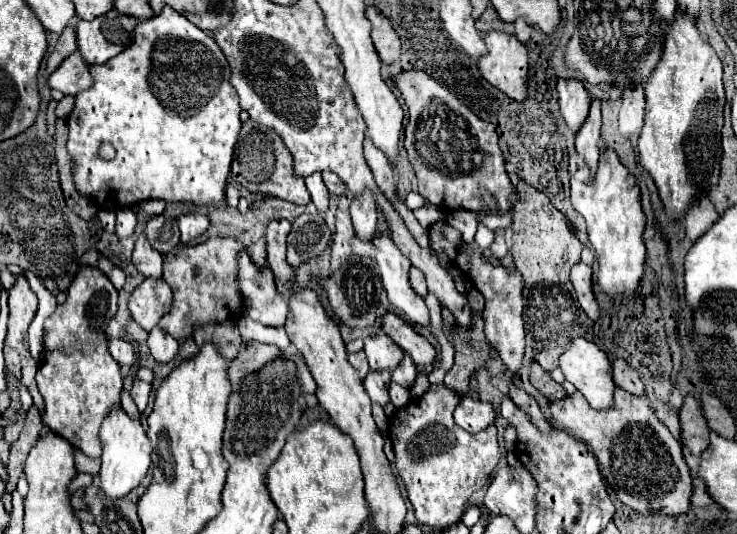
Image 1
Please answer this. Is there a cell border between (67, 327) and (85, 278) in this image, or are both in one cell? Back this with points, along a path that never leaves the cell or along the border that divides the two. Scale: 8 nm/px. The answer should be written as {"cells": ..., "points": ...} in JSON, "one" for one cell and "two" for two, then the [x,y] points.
{"cells":"one","points":[[73,302]]}

